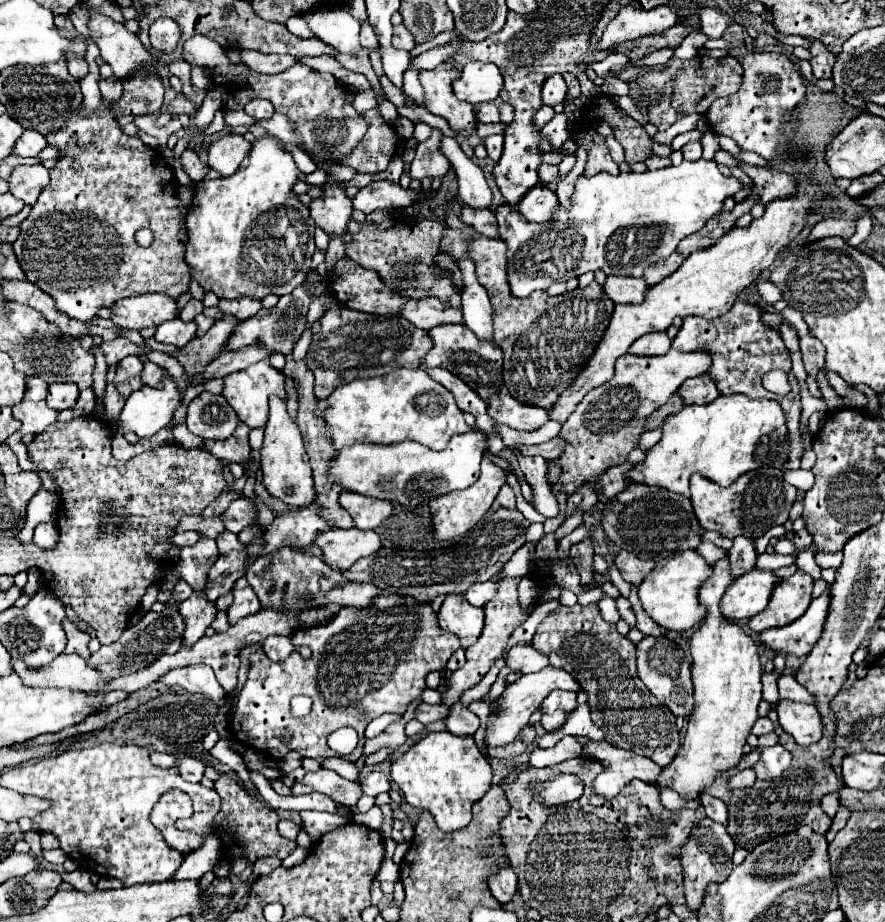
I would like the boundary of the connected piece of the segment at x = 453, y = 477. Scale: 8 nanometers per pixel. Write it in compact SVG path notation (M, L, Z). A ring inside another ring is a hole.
M469 431L463 435L453 435L449 445L441 451L433 451L413 441L397 443L397 445L373 445L373 443L357 443L345 447L337 453L333 461L329 461L329 481L341 485L343 489L397 501L405 507L415 507L433 497L441 497L451 491L467 489L479 477L479 463L485 451L487 433Z

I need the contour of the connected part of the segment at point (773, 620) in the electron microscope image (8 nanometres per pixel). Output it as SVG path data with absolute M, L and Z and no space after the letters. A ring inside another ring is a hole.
M797 569L795 575L777 581L777 589L773 589L773 597L769 605L747 621L747 627L755 633L761 633L771 627L785 627L799 619L809 603L813 591L813 577Z

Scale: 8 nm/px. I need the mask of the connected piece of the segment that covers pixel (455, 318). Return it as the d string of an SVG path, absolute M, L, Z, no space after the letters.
M433 297L421 299L421 301L409 301L403 309L401 315L409 319L415 327L419 329L433 329L437 325L447 325L447 323L463 323L463 313L461 309L453 309L443 301L437 301Z

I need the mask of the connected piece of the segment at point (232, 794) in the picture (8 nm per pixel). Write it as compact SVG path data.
M221 775L221 779L215 781L215 791L219 793L223 805L221 805L219 815L215 817L215 825L211 833L223 841L221 853L231 863L231 875L239 875L241 871L245 871L245 867L253 865L259 857L273 855L273 857L285 859L297 847L295 841L279 835L277 811L265 805L259 795L251 795L249 791L245 791L245 787L239 781L227 775Z

